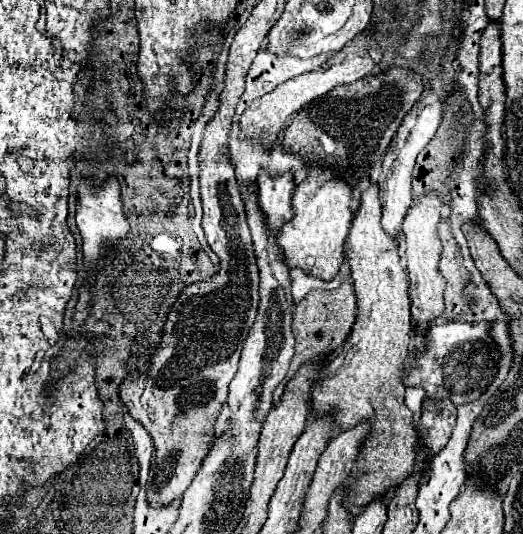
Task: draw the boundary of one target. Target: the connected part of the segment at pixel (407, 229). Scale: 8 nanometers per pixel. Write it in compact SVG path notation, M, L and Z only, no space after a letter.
M430 192L422 196L420 204L414 204L408 212L408 218L404 220L404 242L406 242L406 270L410 278L410 302L412 302L412 318L418 332L424 336L428 322L436 320L444 312L444 278L438 272L438 260L442 242L438 238L438 222L440 222L442 202L440 198Z

